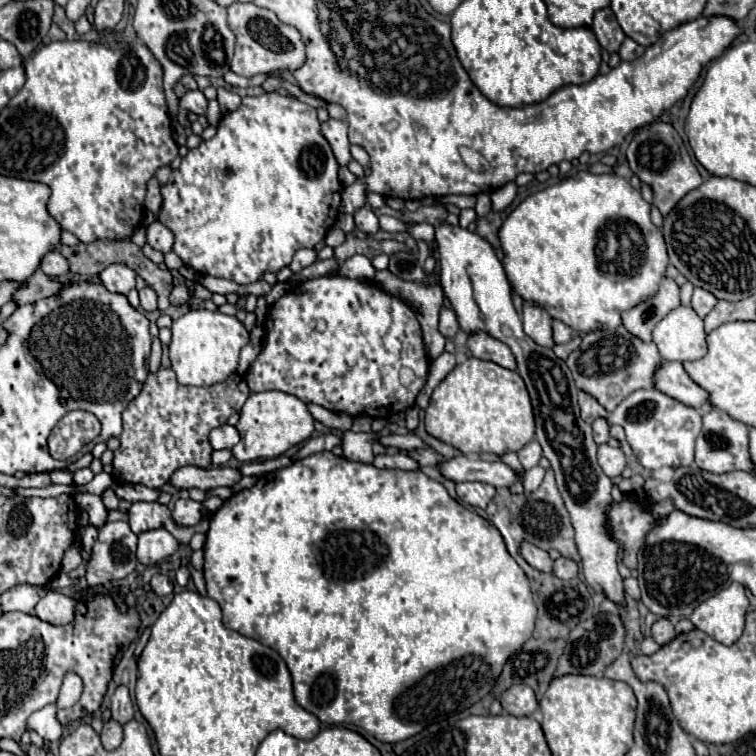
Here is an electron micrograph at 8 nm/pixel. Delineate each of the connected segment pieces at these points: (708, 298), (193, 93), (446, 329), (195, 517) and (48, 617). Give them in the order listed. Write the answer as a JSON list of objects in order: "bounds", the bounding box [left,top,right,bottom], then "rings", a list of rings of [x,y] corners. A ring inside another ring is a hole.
[{"bounds":[691,288,717,318],"rings":[[[695,288],[693,298],[691,298],[691,308],[693,308],[701,318],[705,318],[705,316],[713,310],[715,304],[717,304],[717,298],[715,298],[711,292],[707,292],[707,290],[703,290],[703,288]]]},{"bounds":[177,90,207,125],"rings":[[[189,90],[183,98],[179,99],[179,112],[177,120],[181,125],[185,125],[188,113],[205,114],[207,112],[207,98],[203,96],[201,90]]]},{"bounds":[439,308,459,340],"rings":[[[441,308],[439,332],[449,340],[459,332],[459,322],[457,322],[457,316],[455,316],[455,312],[451,308]]]},{"bounds":[173,498,203,526],"rings":[[[179,498],[173,508],[173,518],[179,526],[195,526],[201,520],[201,510],[203,510],[203,502],[195,502],[191,498],[187,500]]]},{"bounds":[33,590,77,626],"rings":[[[49,590],[39,600],[39,604],[35,606],[33,614],[39,620],[49,622],[53,626],[65,626],[65,624],[71,624],[75,620],[75,606],[77,606],[75,598],[69,598],[69,596],[61,594],[61,592]]]}]

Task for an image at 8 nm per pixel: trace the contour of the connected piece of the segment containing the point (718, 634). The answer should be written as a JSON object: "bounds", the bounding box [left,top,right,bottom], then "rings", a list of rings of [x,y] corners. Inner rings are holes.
{"bounds":[691,582,749,646],"rings":[[[733,582],[727,590],[721,590],[719,594],[699,604],[691,614],[691,622],[717,642],[731,646],[743,632],[747,606],[749,600],[745,588]]]}

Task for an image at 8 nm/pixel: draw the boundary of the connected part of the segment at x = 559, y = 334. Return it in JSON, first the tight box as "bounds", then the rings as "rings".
{"bounds":[553,320,573,344],"rings":[[[555,320],[553,322],[553,340],[555,344],[567,344],[573,338],[573,330],[569,326],[565,326],[563,322]]]}

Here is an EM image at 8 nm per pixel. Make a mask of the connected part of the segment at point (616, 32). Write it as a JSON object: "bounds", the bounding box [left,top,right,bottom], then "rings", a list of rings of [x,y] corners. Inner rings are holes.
{"bounds":[591,8,625,52],"rings":[[[601,8],[595,12],[591,30],[597,36],[601,48],[605,48],[607,52],[617,52],[621,42],[625,40],[625,34],[623,34],[611,8]]]}

